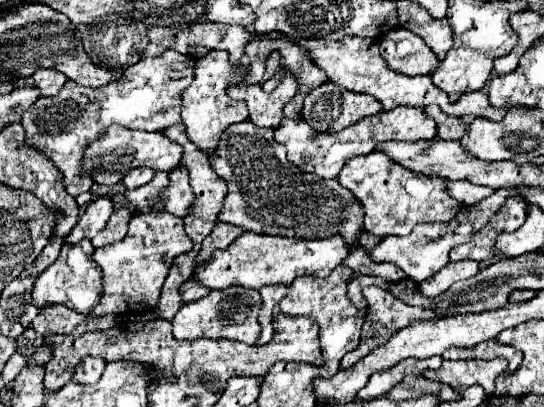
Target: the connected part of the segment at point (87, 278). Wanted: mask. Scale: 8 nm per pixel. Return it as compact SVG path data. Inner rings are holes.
M83 239L83 241L73 243L73 245L65 243L63 249L61 249L59 259L47 271L43 271L43 275L39 275L39 279L35 283L35 289L33 289L33 303L39 309L57 303L57 305L65 305L65 307L69 307L69 309L73 309L77 313L89 313L91 307L95 307L99 303L101 293L103 293L103 281L101 281L103 273L101 273L101 267L91 257L93 251L95 251L95 247L91 245L89 239ZM73 247L79 247L79 271L77 273L73 271L71 263L69 263L71 261L69 251ZM95 283L97 283L97 289L95 289Z

